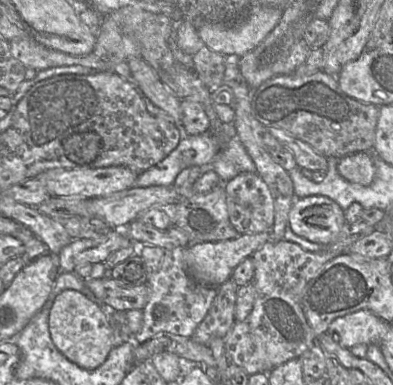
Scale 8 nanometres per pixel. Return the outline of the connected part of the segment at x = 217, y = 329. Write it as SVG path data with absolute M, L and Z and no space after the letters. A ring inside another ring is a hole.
M229 278L217 289L212 306L190 337L193 341L205 344L216 337L224 338L235 323L236 298L239 286Z

